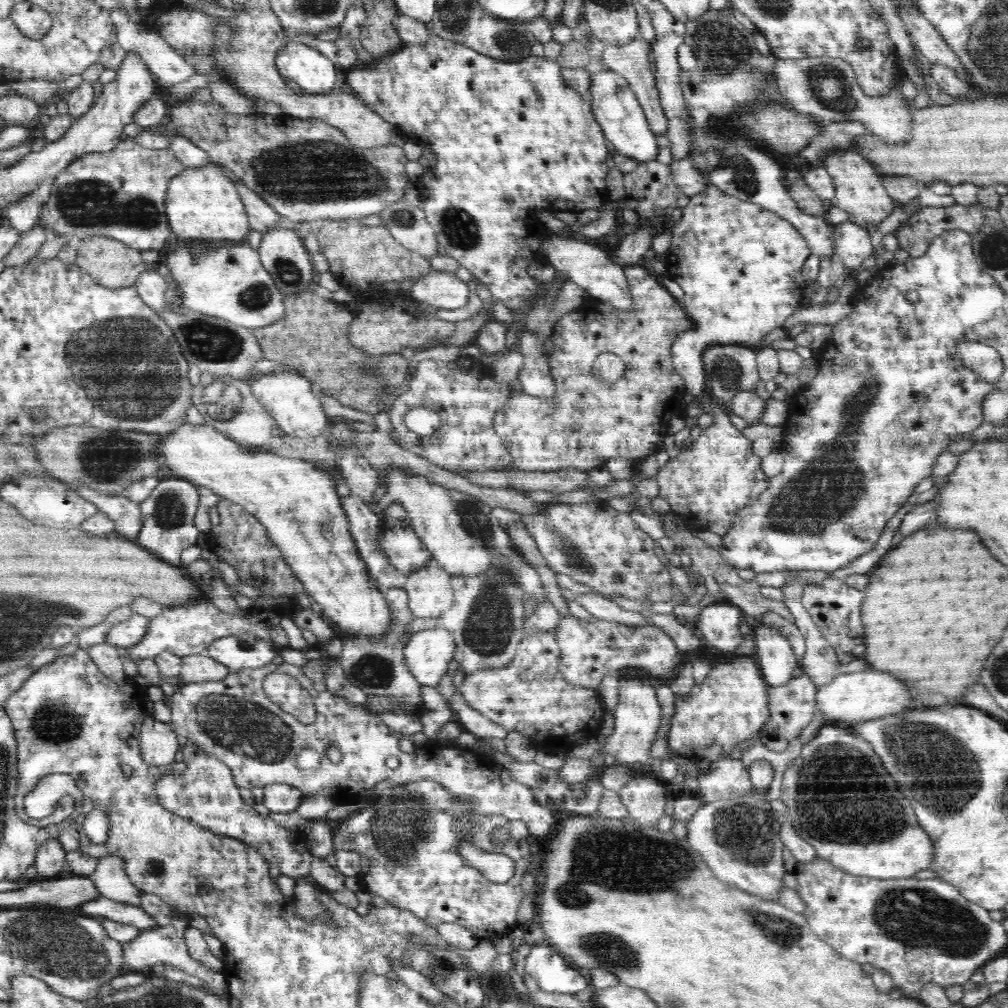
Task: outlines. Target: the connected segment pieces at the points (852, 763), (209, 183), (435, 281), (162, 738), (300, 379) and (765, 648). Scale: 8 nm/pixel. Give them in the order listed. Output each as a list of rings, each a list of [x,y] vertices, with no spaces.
[[[834,726],[820,728],[816,736],[802,746],[799,758],[785,770],[779,798],[786,805],[786,814],[798,836],[815,848],[819,858],[844,872],[884,880],[912,878],[920,870],[930,870],[933,866],[932,839],[916,820],[912,804],[898,790],[872,746],[858,734]]]
[[[211,164],[200,169],[186,169],[176,176],[168,186],[165,200],[165,215],[167,216],[169,227],[176,235],[178,241],[186,244],[200,240],[204,242],[243,242],[247,240],[248,231],[251,230],[249,216],[240,200],[236,184],[223,175],[220,165]]]
[[[432,270],[415,281],[409,296],[442,310],[456,310],[466,306],[469,292],[455,273]]]
[[[146,718],[140,732],[140,754],[148,766],[175,767],[174,755],[178,752],[178,741],[172,724]]]
[[[286,368],[278,373],[259,374],[250,384],[252,394],[284,432],[298,438],[310,438],[328,431],[330,418],[324,414],[320,399],[317,393],[312,391],[311,383],[305,376]]]
[[[760,617],[749,623],[755,632],[755,653],[760,660],[758,666],[762,678],[770,687],[782,686],[792,678],[792,672],[798,665],[790,640],[778,630],[762,623]]]

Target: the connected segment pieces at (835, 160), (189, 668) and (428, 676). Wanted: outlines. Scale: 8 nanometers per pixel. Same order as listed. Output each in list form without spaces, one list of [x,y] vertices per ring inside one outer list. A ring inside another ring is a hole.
[[[853,149],[829,152],[820,159],[818,164],[826,169],[828,175],[834,180],[835,195],[830,205],[838,206],[848,213],[851,219],[860,221],[864,225],[870,223],[877,225],[896,207],[896,201],[882,185],[882,174],[859,152]]]
[[[191,655],[182,659],[181,682],[208,682],[208,680],[222,680],[230,669],[224,664],[205,655]]]
[[[441,626],[414,633],[403,648],[405,664],[424,686],[437,688],[455,656],[455,641]]]

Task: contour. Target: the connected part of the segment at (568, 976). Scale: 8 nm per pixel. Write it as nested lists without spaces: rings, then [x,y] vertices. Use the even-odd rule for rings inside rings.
[[[547,942],[532,946],[530,954],[521,958],[520,967],[546,992],[574,995],[590,985],[584,976],[570,967],[563,955],[554,951]]]

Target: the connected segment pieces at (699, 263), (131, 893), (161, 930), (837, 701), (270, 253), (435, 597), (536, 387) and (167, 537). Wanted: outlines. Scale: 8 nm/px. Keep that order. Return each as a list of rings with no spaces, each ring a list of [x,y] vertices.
[[[711,185],[689,197],[681,218],[670,232],[673,240],[664,261],[665,275],[676,280],[684,290],[680,303],[694,320],[694,327],[678,335],[671,346],[672,362],[686,383],[686,394],[699,398],[706,388],[703,352],[711,345],[741,342],[756,345],[766,334],[781,328],[804,299],[806,284],[802,270],[812,253],[808,242],[792,223],[759,204],[738,200]]]
[[[117,855],[100,858],[96,871],[88,876],[99,895],[116,902],[140,906],[141,891],[130,882],[124,871],[124,860]]]
[[[176,910],[172,911],[172,919],[169,924],[163,927],[156,926],[152,929],[142,930],[134,940],[121,943],[124,971],[145,974],[154,964],[178,967],[190,974],[190,976],[199,978],[203,982],[202,987],[210,993],[227,997],[230,980],[222,972],[212,972],[207,966],[204,966],[190,956],[184,938],[185,930],[189,927],[189,918]]]
[[[868,668],[860,672],[836,675],[830,682],[817,688],[815,699],[815,710],[822,713],[826,721],[857,724],[900,712],[910,702],[910,694],[904,682]]]
[[[289,225],[271,228],[267,233],[263,234],[257,250],[262,266],[270,273],[283,298],[311,290],[314,286],[312,274],[316,270],[312,266],[314,257],[306,249],[304,238],[296,235],[292,226],[289,227]]]
[[[433,558],[426,566],[410,574],[403,590],[407,593],[412,615],[439,620],[453,604],[451,580],[450,575]]]
[[[523,329],[515,348],[524,357],[522,370],[517,376],[522,391],[541,399],[553,399],[556,383],[546,362],[548,353],[544,352],[544,340],[536,333]]]
[[[166,477],[154,488],[154,492],[139,503],[142,511],[142,528],[136,538],[136,543],[162,561],[181,566],[181,554],[184,548],[196,545],[199,534],[194,524],[195,514],[200,499],[197,485],[182,477]]]

